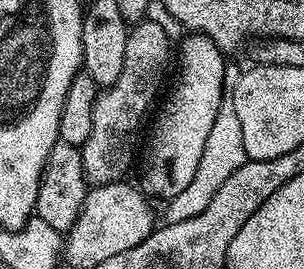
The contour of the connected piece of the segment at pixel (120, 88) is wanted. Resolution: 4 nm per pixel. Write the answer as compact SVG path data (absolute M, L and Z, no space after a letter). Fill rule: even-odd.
M149 17L136 24L128 34L122 72L114 84L98 94L95 109L91 113L91 134L80 148L86 180L93 185L116 183L128 176L125 174L133 163L133 154L139 151L137 134L141 131L141 122L149 106L150 111L154 106L153 98L169 67L171 40L164 22L156 23L153 17Z

